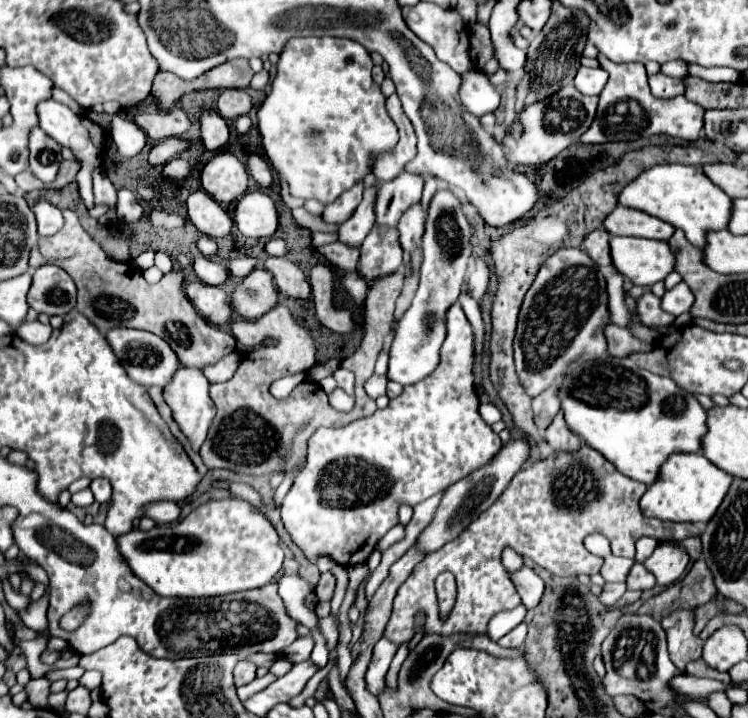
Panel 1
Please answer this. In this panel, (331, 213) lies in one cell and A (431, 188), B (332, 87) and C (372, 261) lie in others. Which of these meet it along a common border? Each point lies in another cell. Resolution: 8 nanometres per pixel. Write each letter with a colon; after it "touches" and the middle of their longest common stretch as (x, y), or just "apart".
A: apart
B: touches (343, 192)
C: apart

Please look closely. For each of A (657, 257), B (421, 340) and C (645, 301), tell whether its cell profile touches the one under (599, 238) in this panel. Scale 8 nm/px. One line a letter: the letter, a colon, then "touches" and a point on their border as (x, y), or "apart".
A: touches (610, 251)
B: apart
C: apart

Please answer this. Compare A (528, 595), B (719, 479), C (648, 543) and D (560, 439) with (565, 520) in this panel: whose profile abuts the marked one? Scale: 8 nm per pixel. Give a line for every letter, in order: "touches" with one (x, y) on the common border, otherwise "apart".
A: touches (515, 587)
B: touches (661, 518)
C: touches (640, 538)
D: touches (566, 450)

